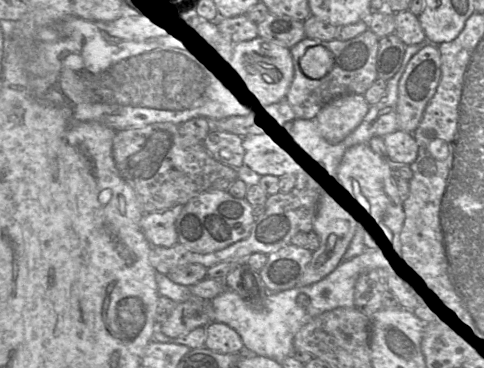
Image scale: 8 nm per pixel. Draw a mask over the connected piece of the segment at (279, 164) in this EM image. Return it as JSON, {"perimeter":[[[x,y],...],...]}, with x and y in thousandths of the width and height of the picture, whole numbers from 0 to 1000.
{"perimeter":[[[512,367],[498,378],[502,448],[541,478],[583,481],[603,465],[607,397],[572,375]]]}

